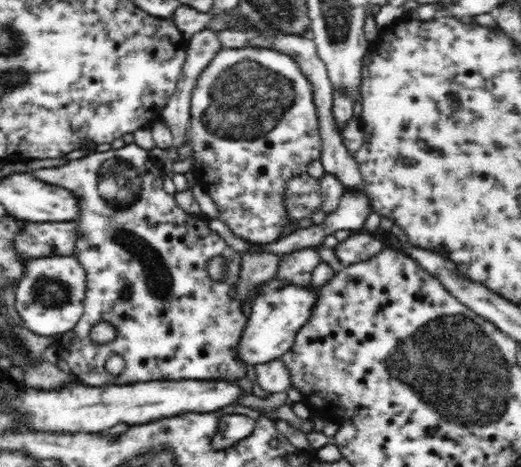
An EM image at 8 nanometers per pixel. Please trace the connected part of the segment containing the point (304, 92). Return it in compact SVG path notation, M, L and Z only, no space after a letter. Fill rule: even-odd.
M222 48L214 57L214 60L201 72L191 95L191 121L190 127L186 129L186 141L191 141L191 147L193 147L192 171L196 174L197 184L201 185L216 204L220 219L236 236L251 244L269 244L280 239L286 223L289 222L290 225L283 202L286 181L294 179L296 175L302 175L301 173L306 172L314 160L321 158L319 126L313 88L306 75L303 75L298 63L295 63L295 60L290 58L290 55L285 55L280 51L269 48Z

